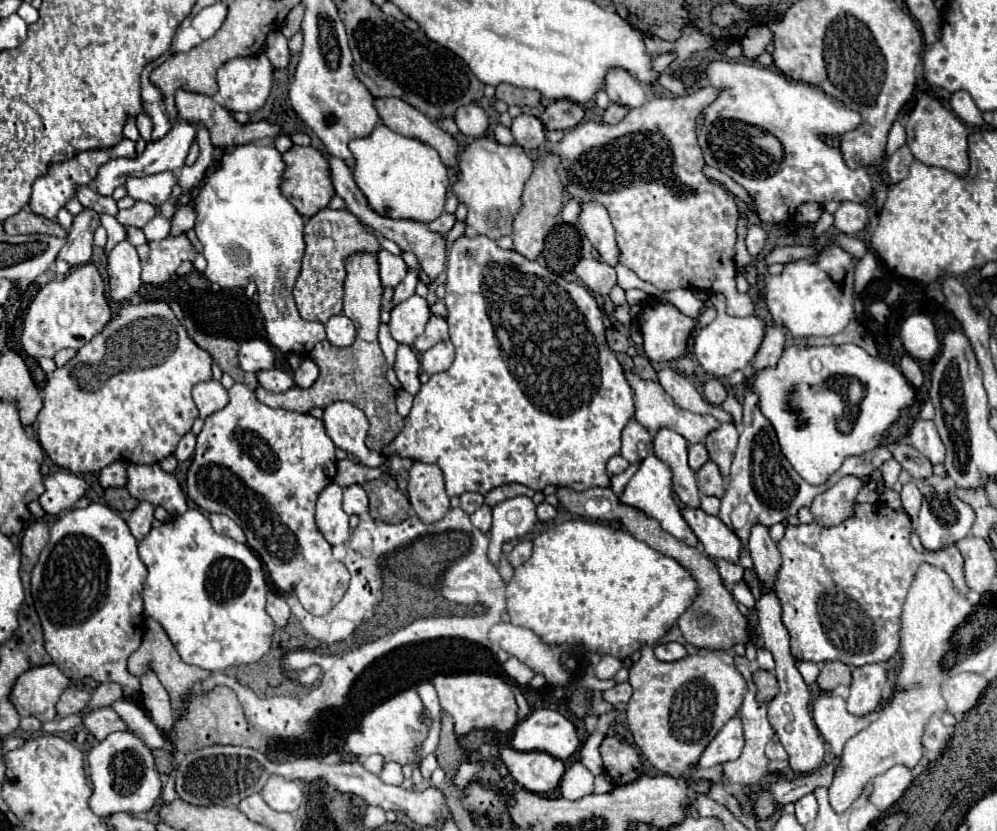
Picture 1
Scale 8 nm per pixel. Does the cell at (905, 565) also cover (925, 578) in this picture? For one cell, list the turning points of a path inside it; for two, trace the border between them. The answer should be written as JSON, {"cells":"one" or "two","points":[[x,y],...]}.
{"cells":"two","points":[[903,611],[909,588],[914,582],[919,566],[924,563],[935,565],[938,569],[946,572],[947,576],[950,576],[954,587],[962,593]]}

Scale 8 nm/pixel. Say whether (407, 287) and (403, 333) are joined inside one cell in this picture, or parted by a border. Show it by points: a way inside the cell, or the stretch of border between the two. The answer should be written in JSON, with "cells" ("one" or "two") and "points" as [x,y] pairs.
{"cells":"two","points":[[390,312],[396,305],[403,303],[404,301],[406,301],[406,299],[409,299],[410,297],[412,297],[412,295],[415,294]]}

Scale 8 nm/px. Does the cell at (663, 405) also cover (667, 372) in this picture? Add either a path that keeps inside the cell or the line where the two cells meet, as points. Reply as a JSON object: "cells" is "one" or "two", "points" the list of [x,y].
{"cells":"two","points":[[657,382],[660,382],[664,391],[672,397],[674,403],[679,408],[700,415],[713,415],[721,423]]}

